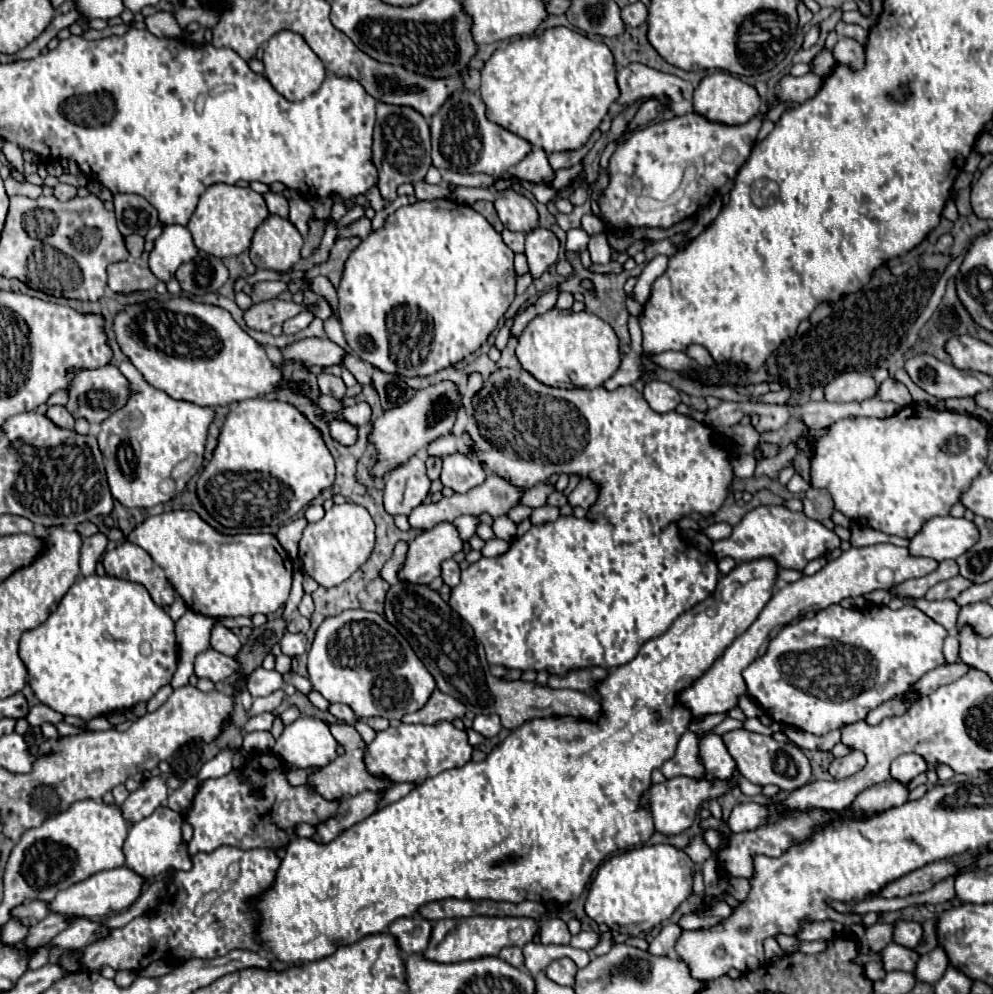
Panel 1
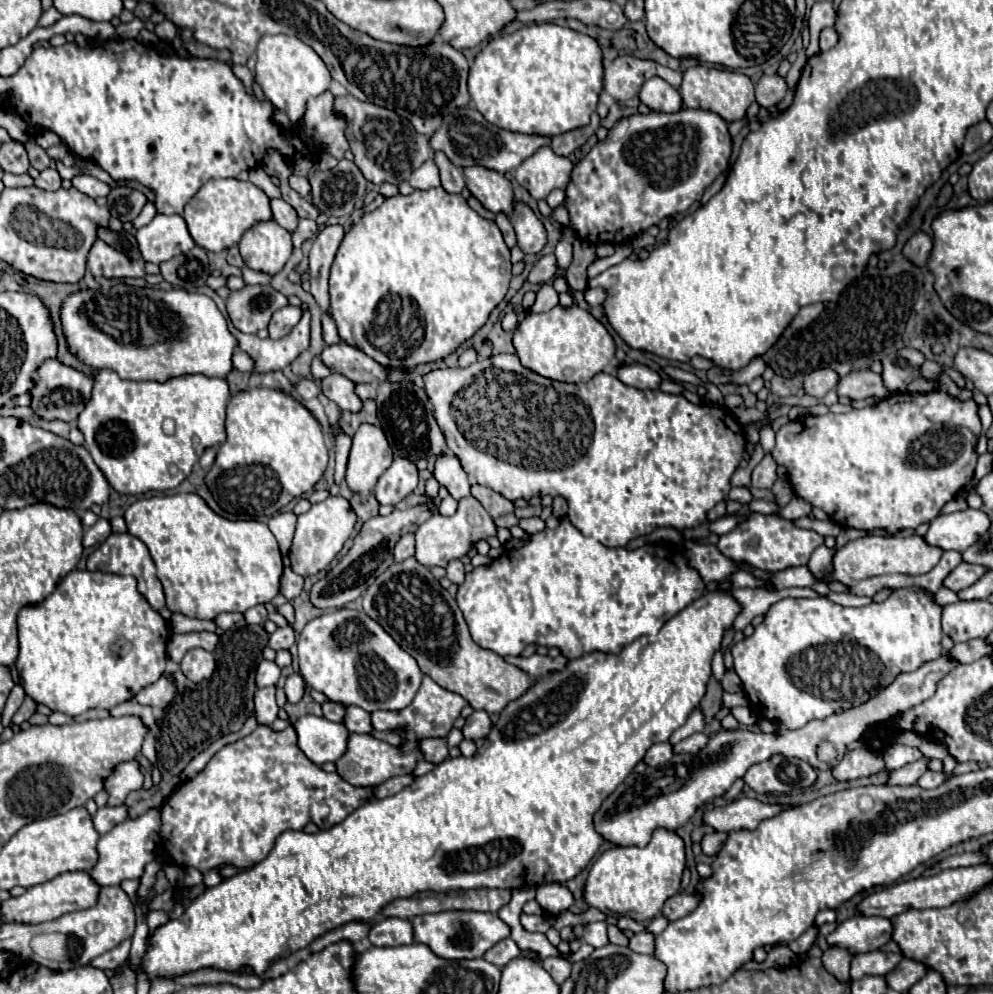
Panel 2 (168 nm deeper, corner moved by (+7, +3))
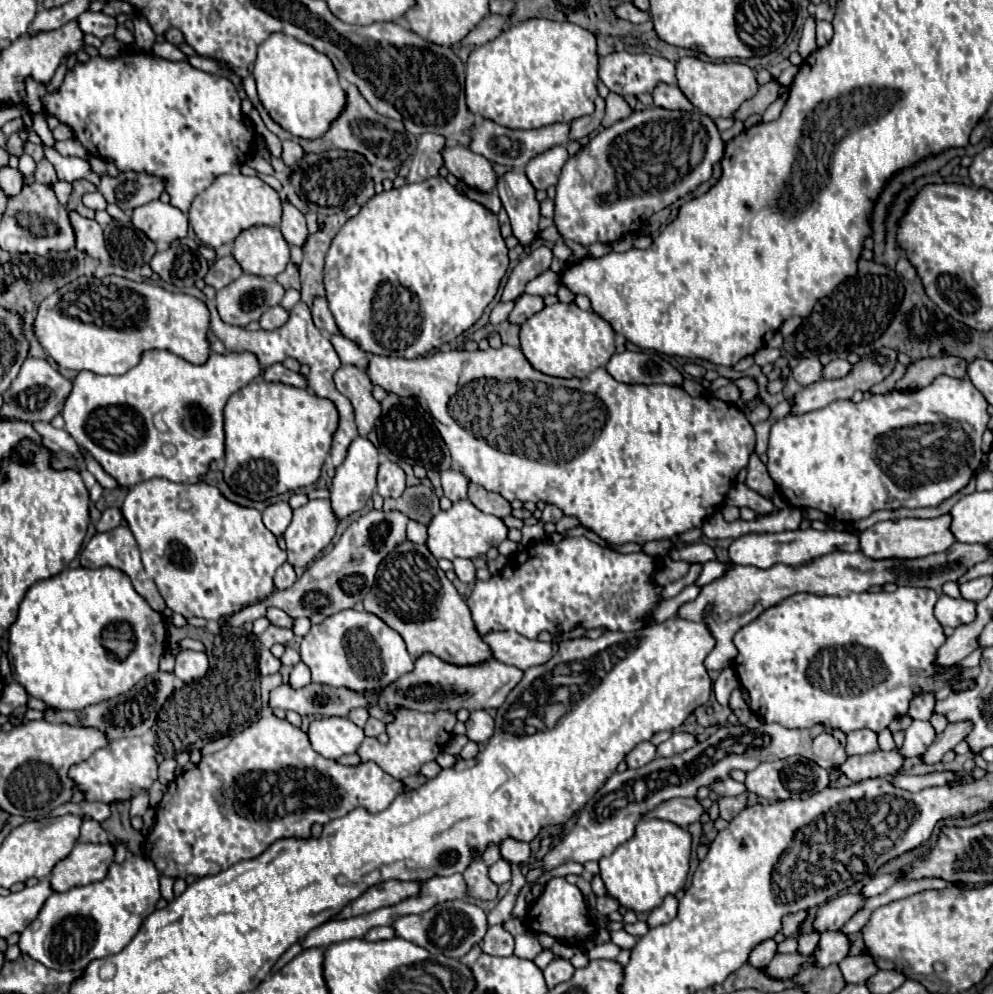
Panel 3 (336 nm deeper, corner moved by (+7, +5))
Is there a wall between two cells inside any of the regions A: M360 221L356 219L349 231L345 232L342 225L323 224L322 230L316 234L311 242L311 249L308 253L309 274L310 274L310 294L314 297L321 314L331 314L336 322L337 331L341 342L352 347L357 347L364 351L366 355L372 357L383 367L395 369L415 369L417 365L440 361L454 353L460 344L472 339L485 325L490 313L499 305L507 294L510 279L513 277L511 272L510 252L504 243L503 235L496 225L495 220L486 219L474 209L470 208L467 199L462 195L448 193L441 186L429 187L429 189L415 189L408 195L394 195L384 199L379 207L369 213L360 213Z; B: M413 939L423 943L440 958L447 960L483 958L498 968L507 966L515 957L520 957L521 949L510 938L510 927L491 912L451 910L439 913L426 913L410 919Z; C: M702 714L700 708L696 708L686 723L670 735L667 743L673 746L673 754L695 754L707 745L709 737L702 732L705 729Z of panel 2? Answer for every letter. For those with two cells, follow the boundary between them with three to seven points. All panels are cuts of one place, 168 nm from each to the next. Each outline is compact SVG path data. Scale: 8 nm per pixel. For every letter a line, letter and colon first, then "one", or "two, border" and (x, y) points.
A: two, border (345, 232), (337, 247), (328, 273), (329, 313)
B: two, border (508, 936), (501, 938), (483, 957)
C: two, border (701, 732), (694, 732), (672, 745)

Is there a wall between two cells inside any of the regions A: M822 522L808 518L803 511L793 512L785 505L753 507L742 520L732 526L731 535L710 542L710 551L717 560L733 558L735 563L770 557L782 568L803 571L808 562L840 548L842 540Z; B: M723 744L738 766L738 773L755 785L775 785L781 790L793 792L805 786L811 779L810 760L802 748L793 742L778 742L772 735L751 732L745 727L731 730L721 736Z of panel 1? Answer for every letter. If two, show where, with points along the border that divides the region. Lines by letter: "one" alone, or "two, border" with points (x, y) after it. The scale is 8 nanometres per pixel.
A: one
B: one

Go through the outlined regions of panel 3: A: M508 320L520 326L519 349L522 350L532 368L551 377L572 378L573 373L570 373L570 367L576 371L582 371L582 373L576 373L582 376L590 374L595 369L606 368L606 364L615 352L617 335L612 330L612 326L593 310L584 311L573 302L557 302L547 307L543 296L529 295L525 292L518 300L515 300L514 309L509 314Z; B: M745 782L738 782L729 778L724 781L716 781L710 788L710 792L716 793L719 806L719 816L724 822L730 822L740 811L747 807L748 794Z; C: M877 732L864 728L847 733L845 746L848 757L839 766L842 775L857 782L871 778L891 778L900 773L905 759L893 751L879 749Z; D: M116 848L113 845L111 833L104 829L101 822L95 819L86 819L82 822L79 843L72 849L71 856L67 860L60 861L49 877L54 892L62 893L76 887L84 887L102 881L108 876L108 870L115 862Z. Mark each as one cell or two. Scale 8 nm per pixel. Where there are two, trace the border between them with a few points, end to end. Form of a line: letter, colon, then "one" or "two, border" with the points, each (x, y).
A: two, border (544, 305), (532, 314), (521, 326)
B: two, border (746, 791), (734, 796), (724, 795), (717, 798)
C: two, border (878, 748), (870, 752), (848, 756)
D: two, border (111, 841), (95, 842), (79, 842)

